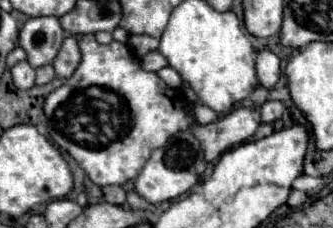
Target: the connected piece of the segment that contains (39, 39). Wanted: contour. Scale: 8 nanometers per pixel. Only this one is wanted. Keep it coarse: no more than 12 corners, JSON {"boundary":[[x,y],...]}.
{"boundary":[[31,17],[19,45],[33,67],[55,59],[65,31],[57,17]]}

